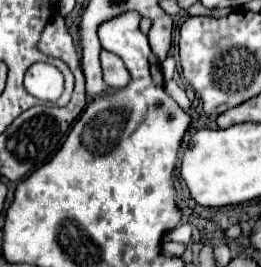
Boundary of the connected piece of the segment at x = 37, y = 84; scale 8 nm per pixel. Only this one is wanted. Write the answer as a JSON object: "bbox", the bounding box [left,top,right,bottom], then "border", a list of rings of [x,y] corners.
{"bbox":[25,63,64,102],"border":[[[33,63],[25,75],[25,89],[37,99],[56,102],[64,90],[64,77],[49,63]]]}

